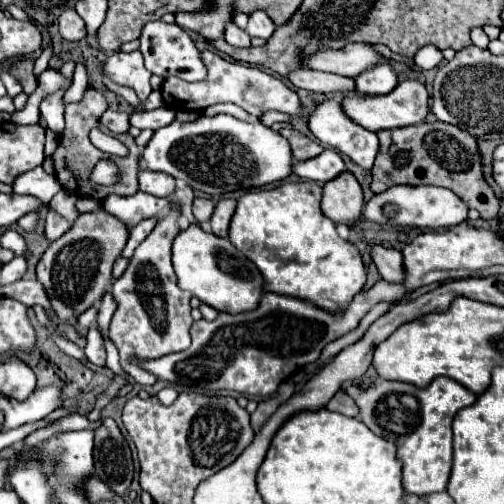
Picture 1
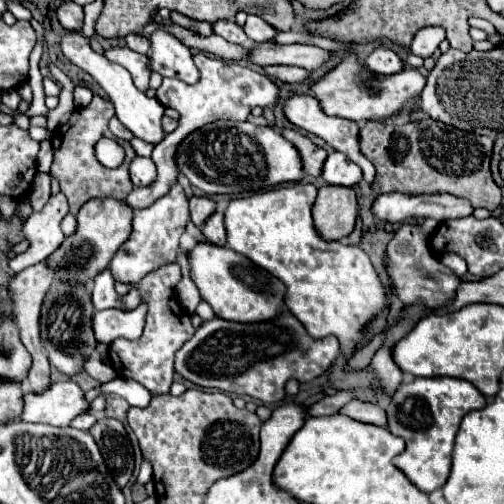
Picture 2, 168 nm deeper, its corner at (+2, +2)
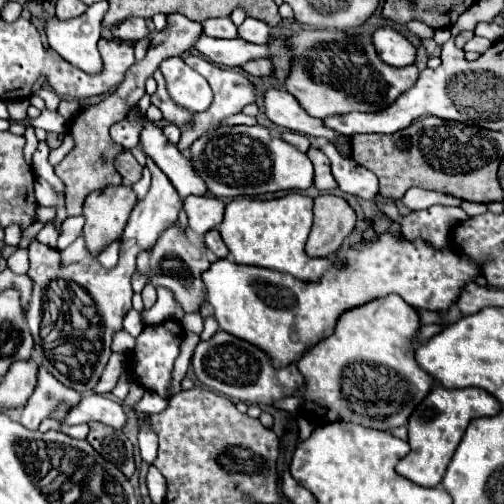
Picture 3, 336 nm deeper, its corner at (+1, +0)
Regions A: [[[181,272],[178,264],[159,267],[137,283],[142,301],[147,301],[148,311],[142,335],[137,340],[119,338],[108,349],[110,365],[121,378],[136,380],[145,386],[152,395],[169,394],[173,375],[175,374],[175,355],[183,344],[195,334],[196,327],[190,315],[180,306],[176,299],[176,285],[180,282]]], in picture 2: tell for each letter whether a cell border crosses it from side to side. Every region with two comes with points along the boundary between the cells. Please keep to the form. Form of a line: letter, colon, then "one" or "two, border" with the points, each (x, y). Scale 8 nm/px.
A: one

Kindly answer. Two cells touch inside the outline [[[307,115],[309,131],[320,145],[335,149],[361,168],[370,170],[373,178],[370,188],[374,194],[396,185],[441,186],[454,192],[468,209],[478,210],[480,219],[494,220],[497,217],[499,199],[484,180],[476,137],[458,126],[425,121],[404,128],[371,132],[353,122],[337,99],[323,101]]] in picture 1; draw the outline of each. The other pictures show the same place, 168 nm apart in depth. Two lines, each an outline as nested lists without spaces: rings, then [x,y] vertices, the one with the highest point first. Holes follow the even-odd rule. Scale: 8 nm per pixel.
[[[337,99],[323,101],[315,107],[315,110],[307,112],[307,115],[309,131],[320,145],[335,149],[340,155],[348,156],[365,170],[372,169],[379,148],[377,133],[353,122]]]
[[[441,121],[380,130],[377,137],[379,148],[370,169],[373,178],[370,188],[374,194],[396,185],[441,186],[454,192],[468,209],[478,210],[480,219],[494,220],[497,217],[499,199],[484,180],[476,137]]]

